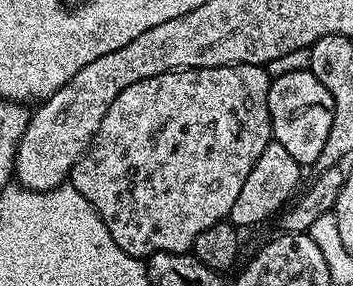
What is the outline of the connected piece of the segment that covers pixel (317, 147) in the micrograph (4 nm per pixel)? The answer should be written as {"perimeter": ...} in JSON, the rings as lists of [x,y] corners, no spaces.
{"perimeter":[[[309,68],[293,69],[290,73],[279,74],[278,77],[276,74],[270,80],[267,103],[273,140],[279,142],[291,154],[291,159],[295,159],[303,167],[316,166],[327,143],[327,134],[331,131],[333,118],[333,100],[327,87],[323,87],[323,83],[315,79]]]}

